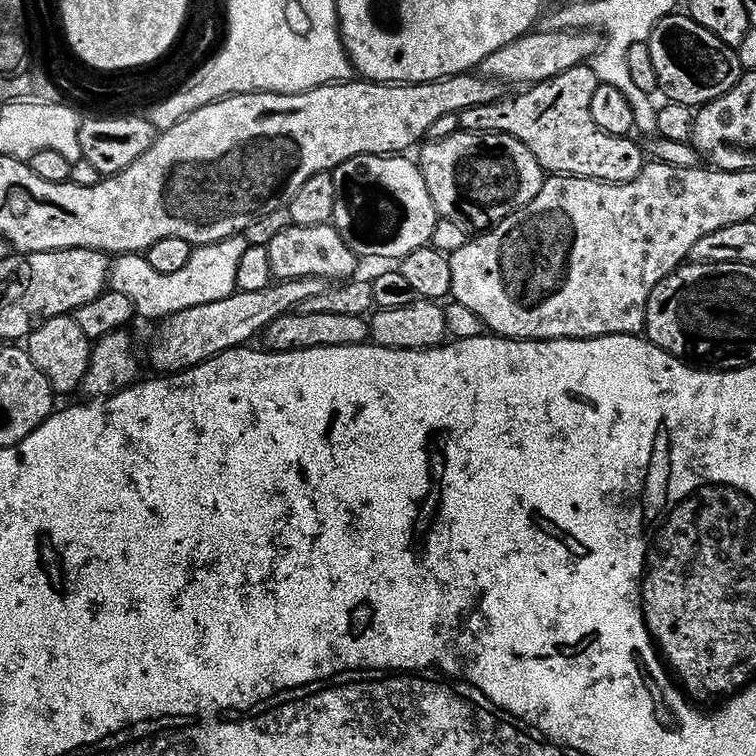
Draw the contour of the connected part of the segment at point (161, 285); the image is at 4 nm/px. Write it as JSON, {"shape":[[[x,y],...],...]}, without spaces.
{"shape":[[[237,234],[231,236],[229,240],[223,240],[217,244],[202,244],[195,249],[196,252],[188,260],[185,268],[180,268],[177,272],[159,272],[154,265],[147,259],[144,254],[124,254],[119,257],[120,260],[111,265],[110,268],[110,288],[111,291],[118,294],[126,294],[126,298],[130,298],[130,302],[136,308],[136,316],[142,318],[145,316],[148,320],[163,321],[174,312],[185,312],[194,306],[202,306],[206,302],[218,302],[224,300],[228,296],[233,295],[237,291],[236,279],[238,278],[238,266],[242,262],[242,258],[249,250],[249,241],[246,242],[242,238],[243,235]]]}

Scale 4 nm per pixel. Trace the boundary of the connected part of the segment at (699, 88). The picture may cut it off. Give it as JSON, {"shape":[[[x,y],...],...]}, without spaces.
{"shape":[[[671,14],[653,25],[646,36],[650,58],[654,62],[655,79],[659,81],[671,103],[679,107],[701,108],[724,96],[740,81],[740,53],[710,34],[706,26],[694,22],[687,14]]]}

